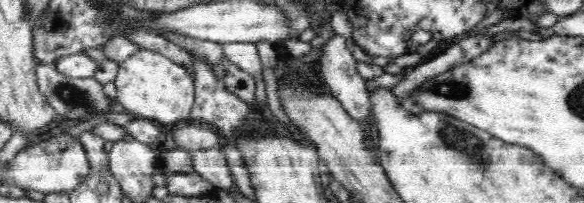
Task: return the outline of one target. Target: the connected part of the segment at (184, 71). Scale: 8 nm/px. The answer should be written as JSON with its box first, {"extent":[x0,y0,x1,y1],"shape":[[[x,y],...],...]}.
{"extent":[114,48,195,124],"shape":[[[142,48],[133,52],[128,59],[120,62],[114,84],[120,105],[135,117],[157,120],[163,124],[182,124],[187,122],[191,109],[195,106],[191,69],[184,64],[176,64],[161,52]]]}

